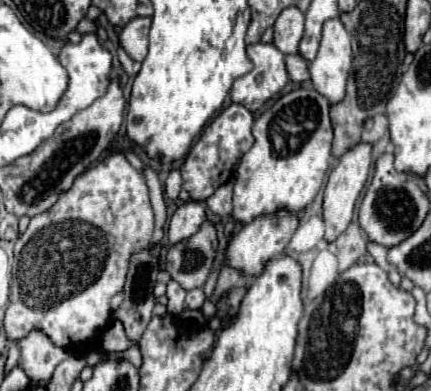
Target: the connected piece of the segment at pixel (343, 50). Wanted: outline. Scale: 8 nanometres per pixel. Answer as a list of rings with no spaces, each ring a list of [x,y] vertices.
[[[340,18],[326,20],[322,40],[314,62],[310,62],[310,78],[316,92],[328,98],[330,104],[338,104],[346,92],[346,78],[352,68],[350,34]]]

